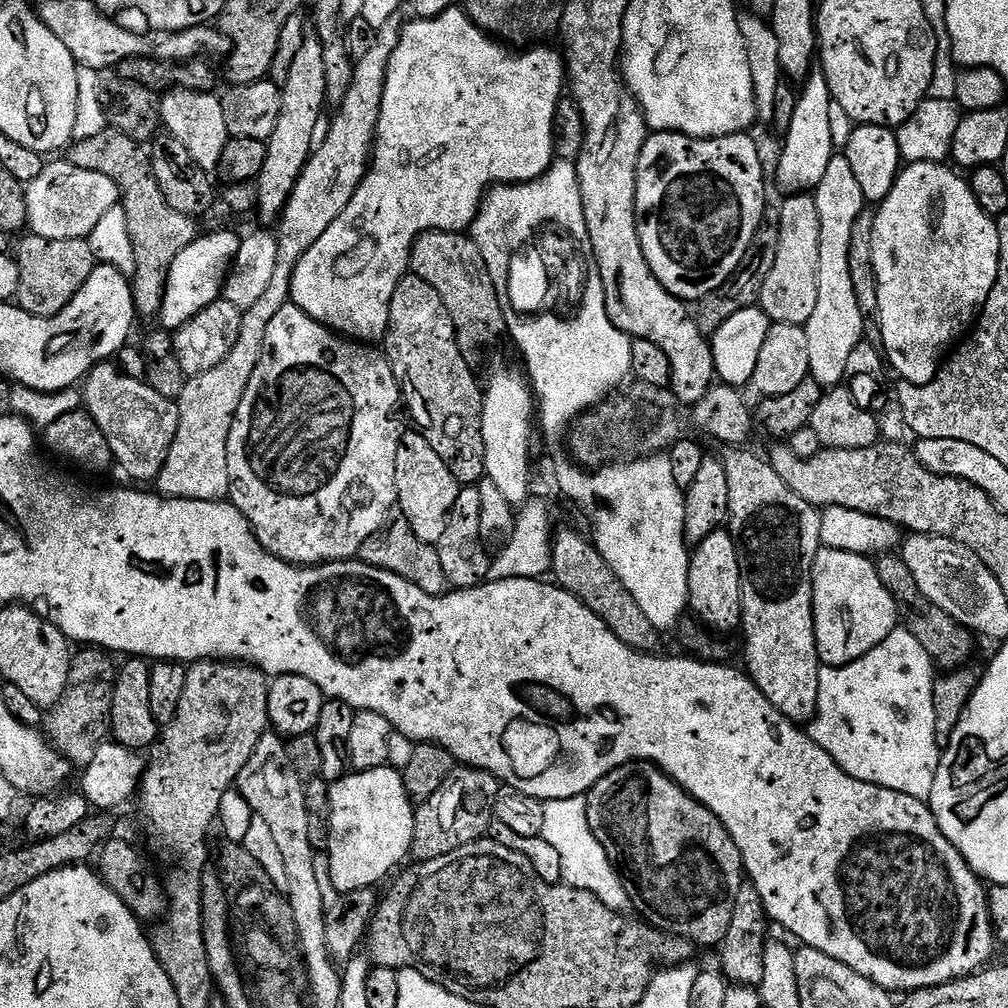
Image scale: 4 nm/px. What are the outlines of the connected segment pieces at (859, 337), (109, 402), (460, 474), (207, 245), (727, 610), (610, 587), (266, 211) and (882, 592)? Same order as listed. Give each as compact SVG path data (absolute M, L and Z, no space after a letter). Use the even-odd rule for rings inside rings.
M832 154L824 173L820 176L820 185L814 189L818 206L818 223L822 225L822 235L818 237L818 306L814 306L814 315L804 328L806 342L810 342L810 376L822 386L843 385L846 374L846 361L854 346L864 340L864 315L858 310L858 298L854 298L854 285L850 282L850 234L854 231L854 222L858 214L866 210L866 201L854 178L854 169L846 162L843 154Z
M115 363L97 364L82 384L82 404L110 442L113 461L136 480L155 481L178 434L176 400L167 400L143 380L125 375Z
M405 274L398 282L390 302L388 332L382 341L382 351L400 384L403 403L406 408L408 404L408 412L416 423L413 425L424 435L426 442L434 446L438 458L450 466L450 474L454 474L461 486L479 485L485 479L486 466L486 446L482 442L482 384L476 381L473 365L469 364L456 341L454 322L450 318L450 310L446 310L446 302L438 298L438 290L434 290L430 282L422 282L422 278L411 274Z
M212 232L209 236L197 235L196 240L186 250L174 258L164 281L164 297L160 303L158 320L165 329L181 328L194 314L206 310L214 301L221 299L224 278L232 268L232 259L238 254L241 237L232 232Z
M731 532L710 534L691 549L688 562L688 608L691 615L717 634L732 634L741 627L740 563Z
M557 527L552 538L550 572L551 575L556 575L553 576L555 583L574 594L574 598L578 598L590 610L594 610L594 614L598 614L598 618L602 618L602 622L606 622L606 626L614 630L616 637L626 646L649 654L659 649L656 647L660 644L661 629L654 627L650 618L642 614L642 609L638 607L638 602L634 602L630 590L622 586L618 574L610 570L610 566L587 535L579 536L572 528Z
M307 31L307 34L302 42L302 47L298 49L292 66L288 70L288 78L281 85L282 109L278 116L278 123L274 128L274 133L267 143L267 154L265 165L259 172L259 178L254 182L256 186L256 203L257 217L266 223L263 225L272 225L283 215L283 210L288 204L289 195L293 192L294 186L297 184L298 177L301 176L302 170L305 168L310 156L313 153L311 148L312 135L316 127L321 125L322 119L320 114L324 108L324 102L328 100L328 87L326 86L326 66L324 44L316 35L315 31Z
M821 547L812 571L814 630L821 665L840 668L878 646L898 626L896 603L867 556Z

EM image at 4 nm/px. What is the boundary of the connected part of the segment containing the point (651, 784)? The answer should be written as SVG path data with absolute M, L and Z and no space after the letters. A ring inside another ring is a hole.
M647 762L623 764L602 778L586 794L590 830L598 838L606 858L620 875L629 905L641 921L670 936L680 936L693 946L715 949L730 930L734 898L746 883L744 859L722 822L702 802L680 788L656 765Z

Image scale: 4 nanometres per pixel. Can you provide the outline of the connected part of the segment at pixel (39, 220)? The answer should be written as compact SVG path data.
M60 158L57 164L45 163L38 178L26 185L24 194L28 211L27 227L31 235L50 238L51 240L82 240L98 226L98 218L106 210L121 203L120 191L106 174L94 170L82 170L78 166Z

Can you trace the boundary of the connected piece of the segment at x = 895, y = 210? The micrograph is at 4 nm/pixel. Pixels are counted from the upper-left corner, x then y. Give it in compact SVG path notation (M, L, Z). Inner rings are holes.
M908 164L894 182L888 197L875 209L874 270L878 278L878 310L880 311L878 323L882 334L882 352L891 371L895 375L897 372L901 376L899 379L905 384L928 384L939 374L942 361L949 355L950 349L965 335L966 330L975 325L980 313L984 311L984 304L990 298L998 278L1000 243L998 242L996 220L988 216L986 210L982 210L982 206L978 206L972 193L971 183L965 177L963 180L959 176L959 174L961 175L959 171L953 171L951 172L944 164Z

